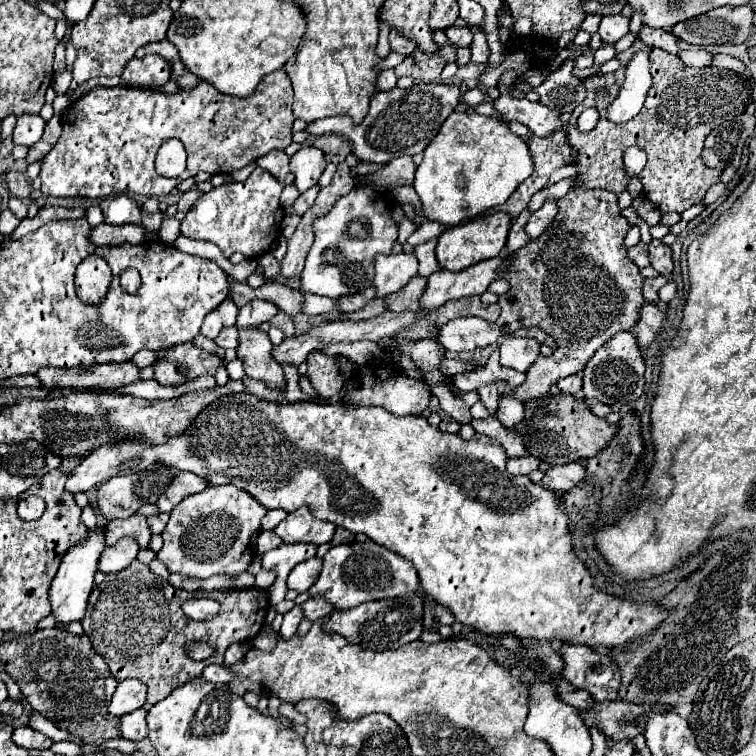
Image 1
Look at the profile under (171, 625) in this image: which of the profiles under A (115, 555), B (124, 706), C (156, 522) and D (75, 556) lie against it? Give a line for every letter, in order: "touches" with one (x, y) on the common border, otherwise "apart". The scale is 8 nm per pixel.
A: touches (121, 570)
B: touches (142, 683)
C: apart
D: touches (87, 602)

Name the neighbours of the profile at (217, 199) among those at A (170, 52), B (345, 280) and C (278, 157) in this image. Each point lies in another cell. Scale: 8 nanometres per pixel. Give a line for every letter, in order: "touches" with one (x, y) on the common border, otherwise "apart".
A: apart
B: apart
C: touches (271, 174)

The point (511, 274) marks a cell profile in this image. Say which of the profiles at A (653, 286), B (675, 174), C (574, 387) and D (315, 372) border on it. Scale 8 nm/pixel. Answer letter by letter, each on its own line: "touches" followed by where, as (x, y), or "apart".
A: touches (642, 291)
B: touches (595, 189)
C: touches (565, 377)
D: apart

